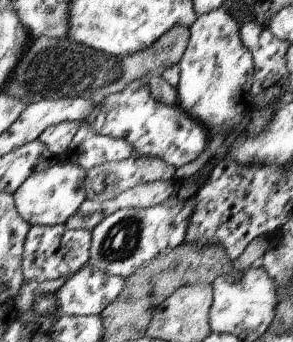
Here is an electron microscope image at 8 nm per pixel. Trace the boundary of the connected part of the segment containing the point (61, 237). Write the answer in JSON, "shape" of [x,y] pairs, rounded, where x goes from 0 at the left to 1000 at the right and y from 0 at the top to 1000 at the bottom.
{"shape":[[[109,658],[85,696],[75,746],[75,795],[85,822],[150,825],[208,807],[242,810],[307,760],[311,675],[232,670],[208,658]]]}

